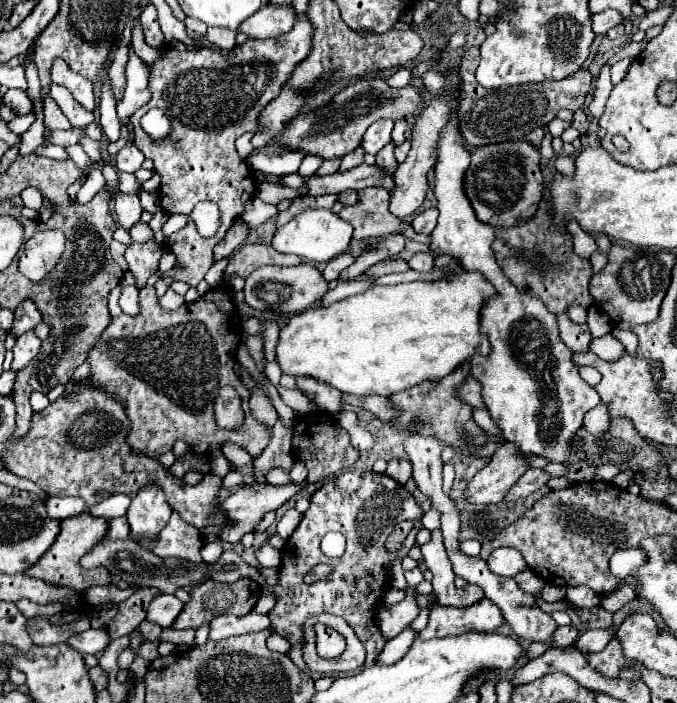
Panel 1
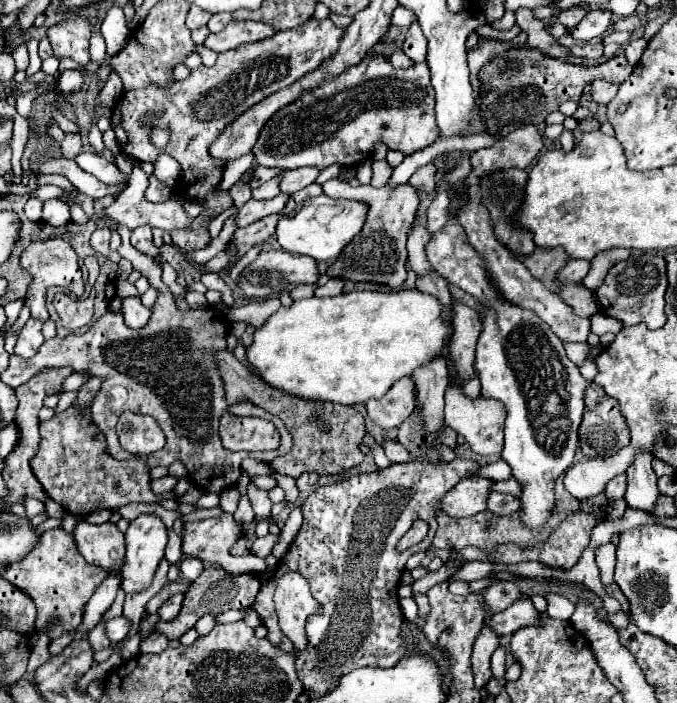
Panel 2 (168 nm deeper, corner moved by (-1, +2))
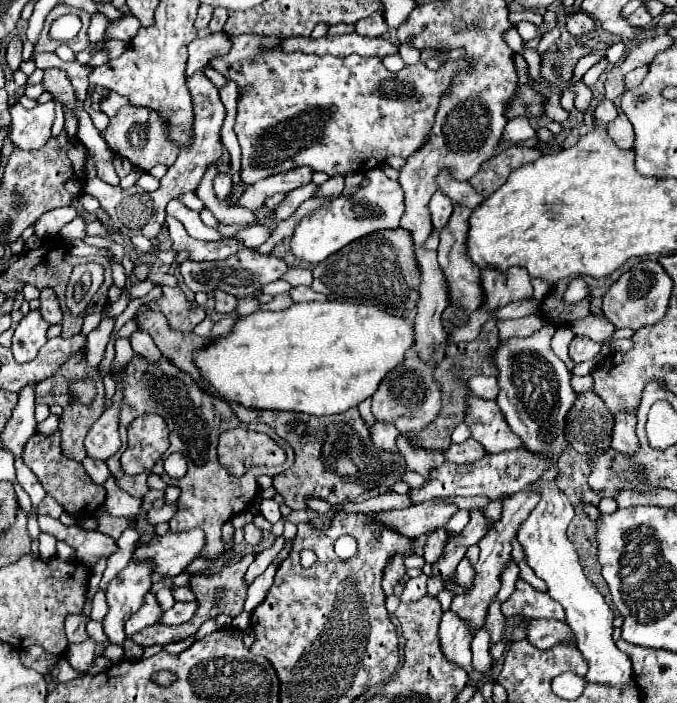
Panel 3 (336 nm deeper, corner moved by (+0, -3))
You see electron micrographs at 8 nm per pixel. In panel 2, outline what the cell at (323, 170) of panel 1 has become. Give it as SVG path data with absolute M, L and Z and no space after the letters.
M315 166L285 170L279 174L279 188L281 188L281 192L295 194L297 190L313 184L317 180L317 176L319 176L319 168L315 168Z

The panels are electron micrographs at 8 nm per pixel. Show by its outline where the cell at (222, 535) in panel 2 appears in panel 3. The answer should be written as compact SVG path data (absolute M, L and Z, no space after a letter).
M202 529L190 531L172 531L164 535L154 535L146 545L138 547L132 559L152 559L154 571L166 577L180 575L204 549L206 539Z

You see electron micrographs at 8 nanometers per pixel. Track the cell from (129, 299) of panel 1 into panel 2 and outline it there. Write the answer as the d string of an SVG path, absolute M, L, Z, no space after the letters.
M123 298L121 310L129 328L143 328L151 316L151 310L145 308L139 298Z

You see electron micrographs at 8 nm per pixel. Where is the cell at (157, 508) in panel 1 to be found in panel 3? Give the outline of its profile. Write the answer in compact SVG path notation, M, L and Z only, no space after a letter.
M130 561L106 589L108 615L104 619L104 631L108 643L122 645L126 639L124 623L126 619L144 605L144 595L152 589L154 563L152 561Z

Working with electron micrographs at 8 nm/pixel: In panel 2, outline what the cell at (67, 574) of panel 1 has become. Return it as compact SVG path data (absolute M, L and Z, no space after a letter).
M57 528L45 532L35 544L35 548L27 556L23 556L23 560L9 564L1 572L1 576L7 582L15 584L19 590L29 592L37 606L35 628L39 632L47 632L47 636L55 640L63 632L75 630L79 626L87 600L93 596L95 588L103 582L107 572L87 564L87 560L83 560L83 556L79 556L79 550L75 548L73 534Z

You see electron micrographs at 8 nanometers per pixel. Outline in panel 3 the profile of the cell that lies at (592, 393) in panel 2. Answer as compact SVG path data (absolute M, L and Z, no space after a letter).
M586 375L586 377L572 377L572 389L576 391L576 393L584 393L584 391L594 391L594 381L592 381L592 377L590 375Z

